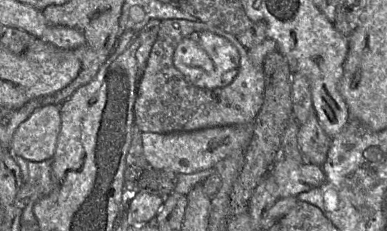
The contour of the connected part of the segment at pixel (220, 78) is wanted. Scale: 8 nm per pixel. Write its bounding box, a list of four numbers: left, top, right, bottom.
[134,20,264,134]

